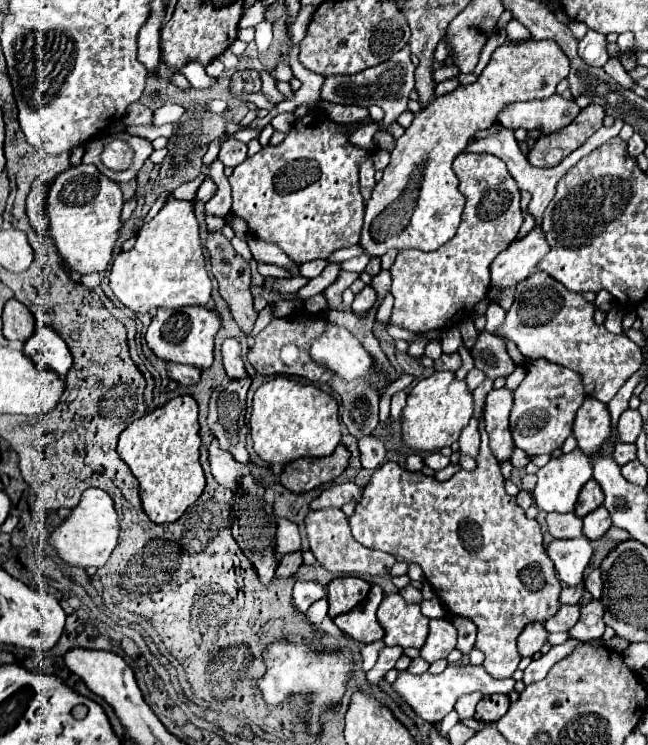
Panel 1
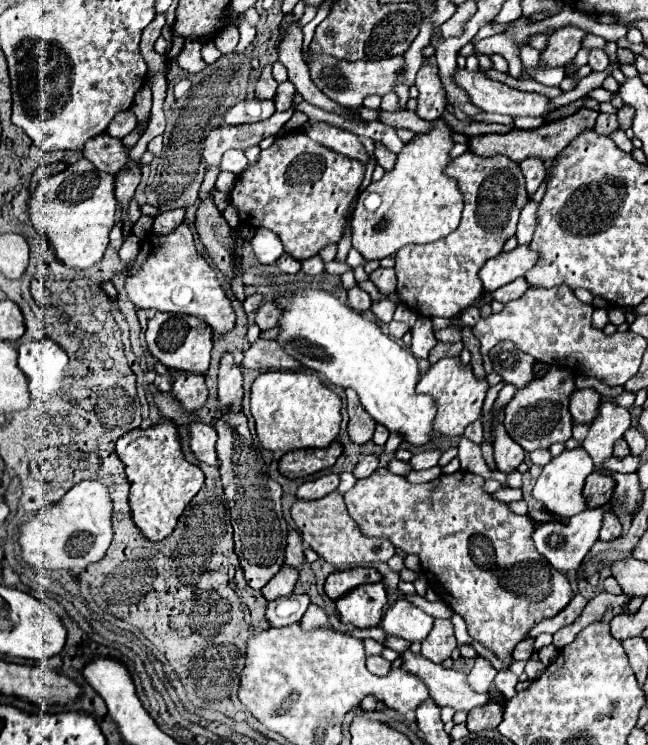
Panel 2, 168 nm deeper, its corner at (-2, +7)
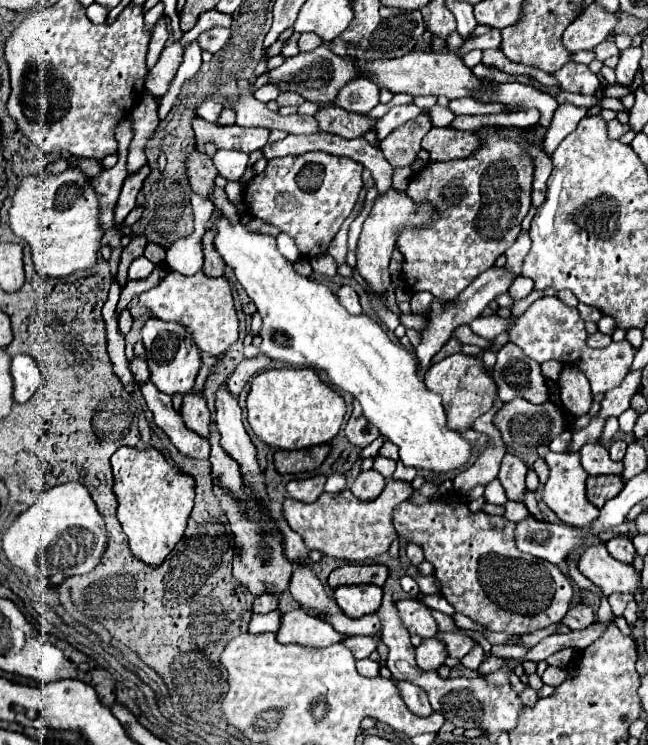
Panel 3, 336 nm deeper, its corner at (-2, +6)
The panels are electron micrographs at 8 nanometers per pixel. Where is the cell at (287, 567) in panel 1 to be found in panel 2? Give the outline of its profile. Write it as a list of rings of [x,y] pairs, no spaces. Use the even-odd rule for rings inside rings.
[[[282,568],[260,592],[262,596],[272,602],[276,598],[282,598],[282,596],[290,596],[292,590],[294,590],[294,584],[298,580],[298,572],[292,572],[292,568]]]

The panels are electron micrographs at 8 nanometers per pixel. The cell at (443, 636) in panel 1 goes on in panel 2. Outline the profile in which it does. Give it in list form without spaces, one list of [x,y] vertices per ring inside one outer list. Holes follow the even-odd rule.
[[[436,620],[432,632],[422,642],[422,656],[432,662],[444,662],[456,648],[454,626],[450,620]]]

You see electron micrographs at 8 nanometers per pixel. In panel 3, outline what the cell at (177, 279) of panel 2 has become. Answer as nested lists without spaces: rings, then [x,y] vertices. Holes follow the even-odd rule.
[[[168,271],[156,287],[138,295],[140,307],[146,307],[164,321],[182,323],[194,337],[200,351],[210,355],[224,353],[238,339],[238,317],[234,309],[234,299],[230,285],[224,277],[208,277],[204,271],[196,275],[182,275],[178,271]]]

